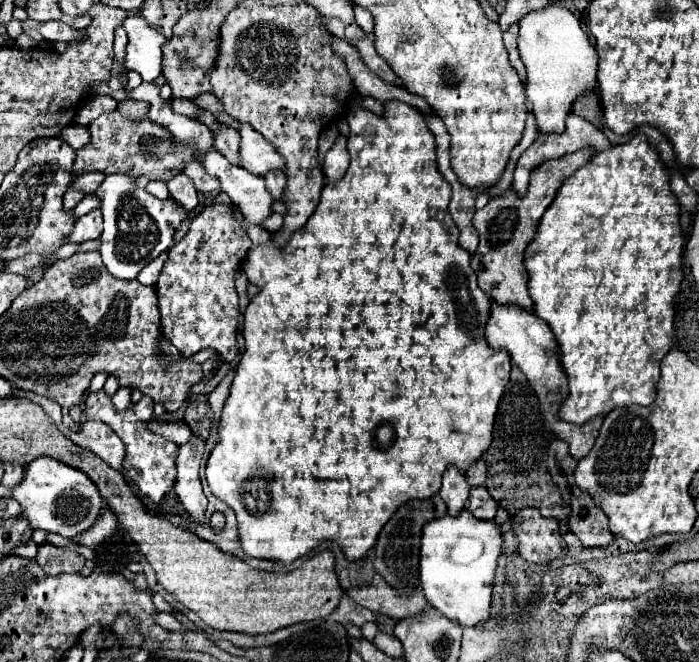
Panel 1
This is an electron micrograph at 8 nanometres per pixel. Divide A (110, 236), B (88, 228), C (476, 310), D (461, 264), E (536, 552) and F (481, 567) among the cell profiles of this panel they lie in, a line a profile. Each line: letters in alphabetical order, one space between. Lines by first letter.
A
B
C D
E
F

